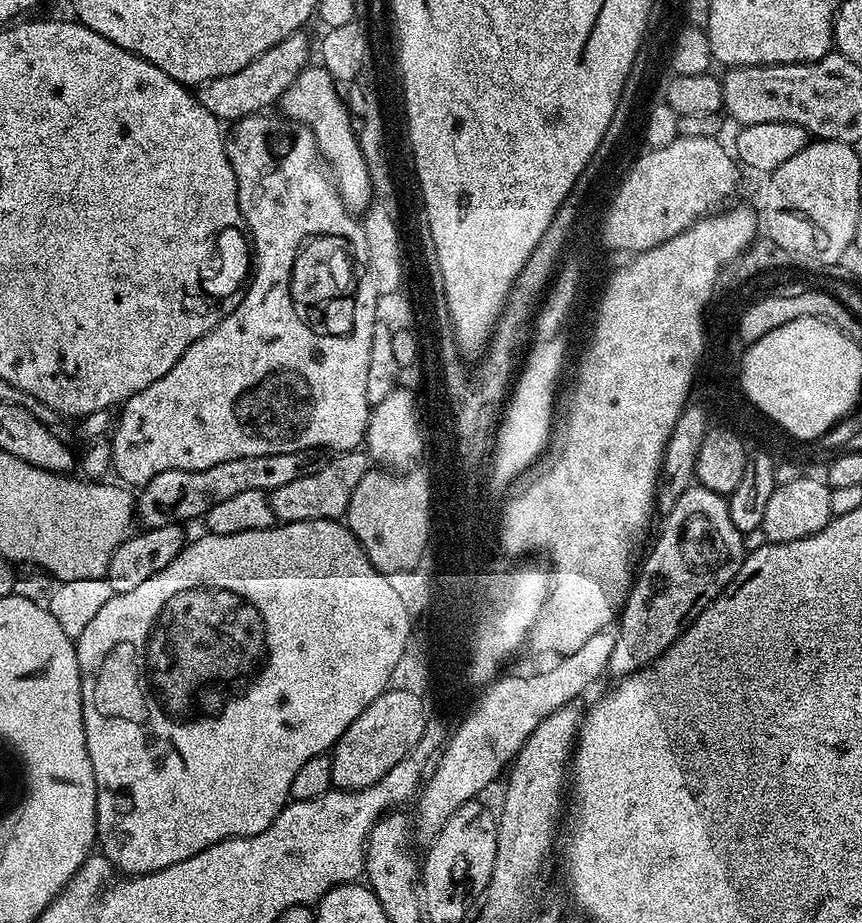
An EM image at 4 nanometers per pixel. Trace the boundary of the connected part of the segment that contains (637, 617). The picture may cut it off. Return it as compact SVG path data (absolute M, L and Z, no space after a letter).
M699 486L687 488L663 519L664 533L657 538L652 553L643 557L642 567L618 612L620 628L615 629L614 654L610 654L608 659L608 672L616 676L627 675L645 667L664 652L684 631L685 621L701 606L713 600L722 585L732 579L746 555L744 533L730 519L728 500L714 490Z

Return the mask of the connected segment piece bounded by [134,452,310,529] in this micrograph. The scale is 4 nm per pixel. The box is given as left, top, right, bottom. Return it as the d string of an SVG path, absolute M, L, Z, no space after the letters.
M298 452L290 454L270 454L254 458L234 458L230 462L218 462L218 466L210 466L206 470L166 470L139 489L134 500L134 516L145 529L157 528L173 523L176 507L180 504L181 521L203 517L212 505L226 502L226 498L234 498L234 494L242 494L245 490L262 490L270 493L278 486L286 486L286 482L294 482L294 478L309 471L305 457Z

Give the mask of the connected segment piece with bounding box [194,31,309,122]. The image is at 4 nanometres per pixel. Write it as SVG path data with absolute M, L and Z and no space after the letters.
M303 31L295 32L290 38L278 42L278 46L266 50L266 54L254 58L250 66L242 66L242 70L234 74L214 78L199 85L194 92L196 99L221 122L235 122L244 116L263 113L263 108L270 107L275 100L277 103L283 97L284 91L309 63L308 40L304 35Z

